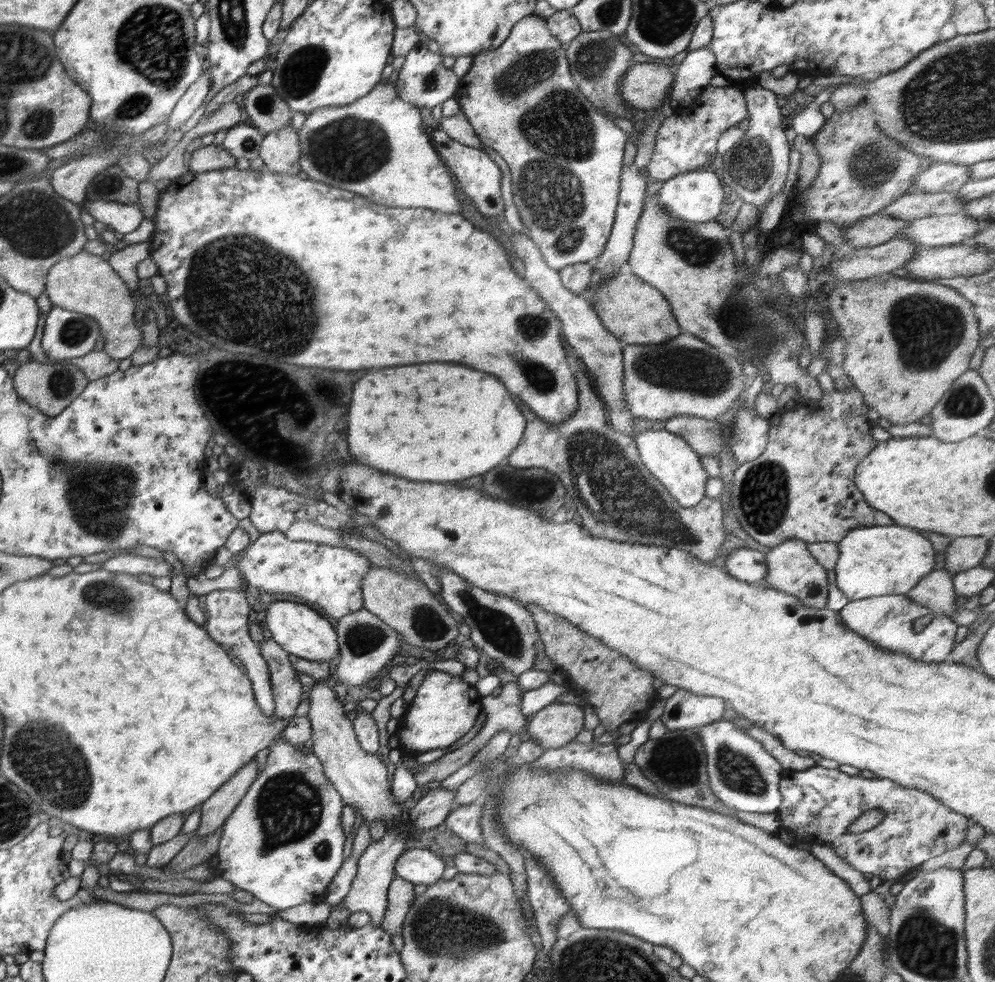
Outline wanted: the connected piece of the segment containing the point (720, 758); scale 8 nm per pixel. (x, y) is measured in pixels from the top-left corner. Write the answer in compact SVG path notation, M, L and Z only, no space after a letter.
M716 720L716 722L712 722L708 726L698 727L697 730L700 732L701 742L707 756L707 775L712 793L730 808L746 812L776 813L782 802L778 784L782 780L780 773L783 768L780 762L764 749L764 745L748 735L742 726L734 726L728 720Z

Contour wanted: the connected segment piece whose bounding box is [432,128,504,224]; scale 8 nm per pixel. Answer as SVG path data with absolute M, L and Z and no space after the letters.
M438 128L433 134L433 146L438 152L441 160L445 163L454 179L460 182L464 194L472 200L472 204L485 219L501 217L504 224L504 201L500 193L501 175L498 164L484 151L466 146L453 138L450 138L444 130Z

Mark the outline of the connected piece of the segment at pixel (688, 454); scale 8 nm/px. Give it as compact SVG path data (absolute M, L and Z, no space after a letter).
M651 429L638 434L634 440L642 463L682 508L692 508L707 496L706 484L709 476L702 468L701 456L683 438L668 433L665 429Z

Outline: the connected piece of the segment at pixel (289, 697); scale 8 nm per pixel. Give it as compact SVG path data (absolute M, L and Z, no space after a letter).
M272 638L260 643L260 653L268 663L268 674L274 694L274 715L277 718L291 718L302 698L302 684L291 666L289 653L282 650Z

